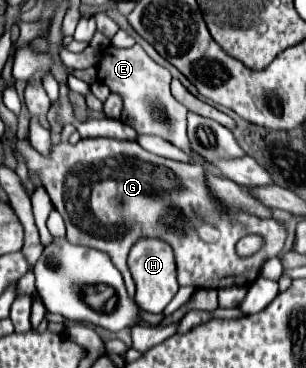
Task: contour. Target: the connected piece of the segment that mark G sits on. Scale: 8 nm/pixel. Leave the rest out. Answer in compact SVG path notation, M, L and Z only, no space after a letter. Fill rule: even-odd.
M110 137L80 139L76 145L58 143L48 157L40 155L28 141L18 139L18 153L26 157L28 169L40 175L54 209L62 213L68 241L108 253L114 267L122 273L131 297L135 295L136 286L127 258L136 241L136 233L170 243L176 253L178 283L182 287L192 285L194 289L220 289L224 283L226 287L248 287L260 277L262 265L284 251L286 225L244 211L228 213L222 201L210 191L204 167L198 163L162 159L144 151L136 141ZM212 221L220 221L220 225ZM250 233L266 237L266 249L250 259L240 259L234 247L242 235Z

